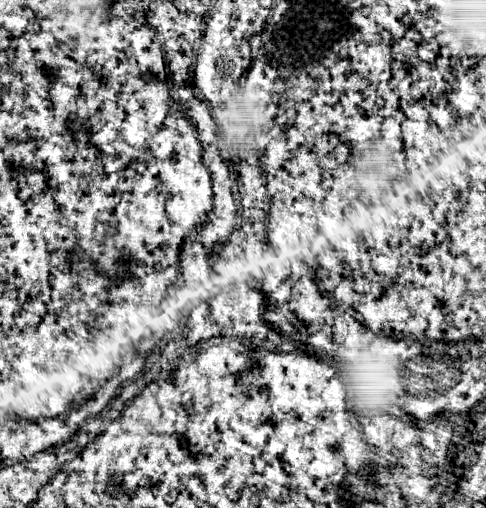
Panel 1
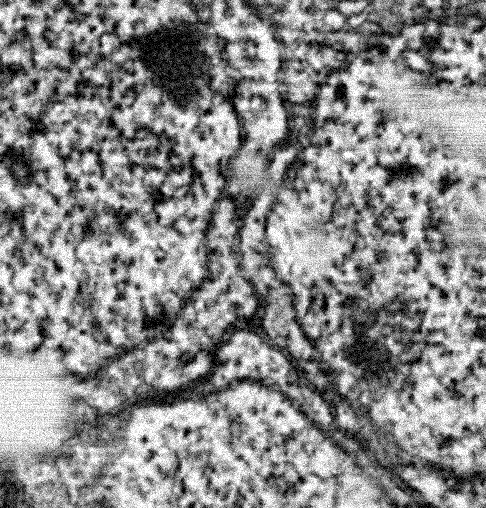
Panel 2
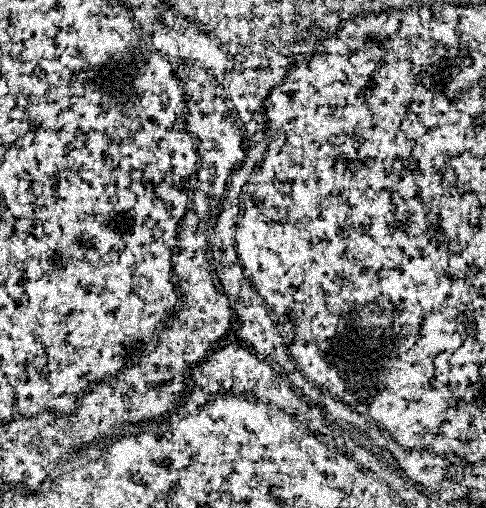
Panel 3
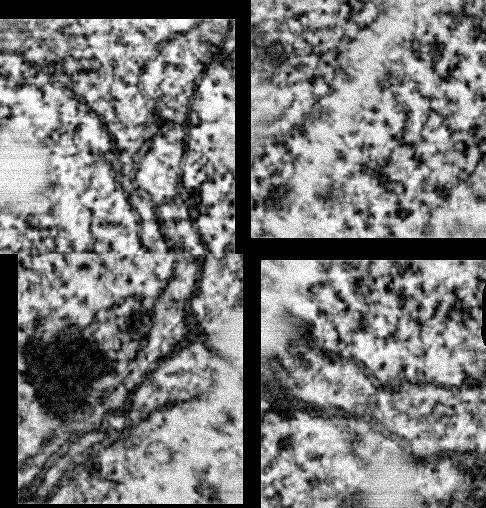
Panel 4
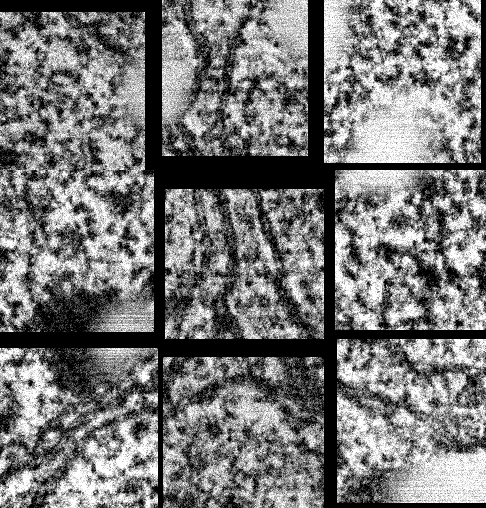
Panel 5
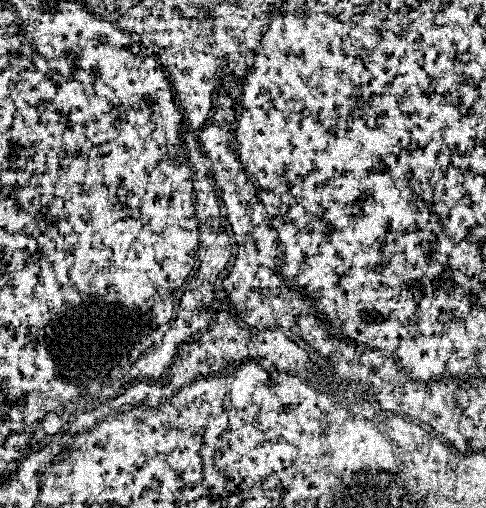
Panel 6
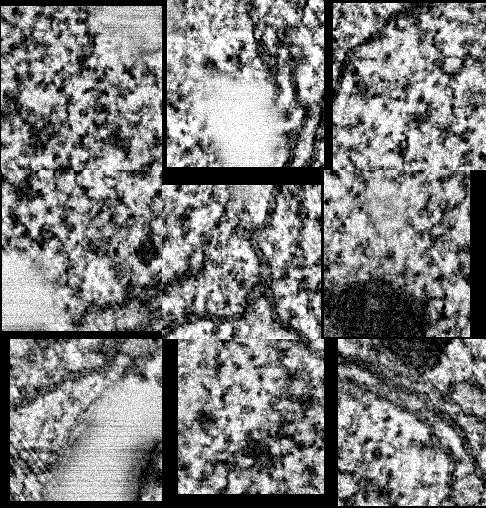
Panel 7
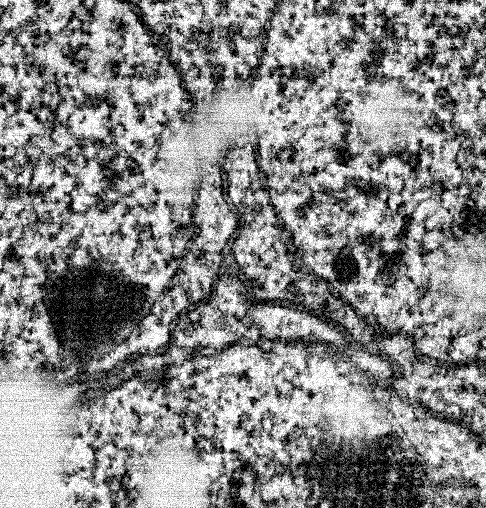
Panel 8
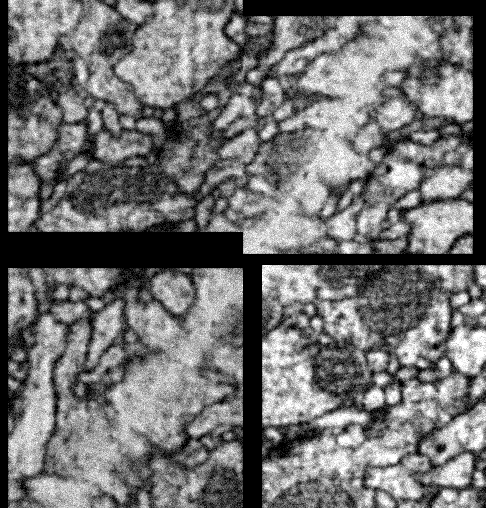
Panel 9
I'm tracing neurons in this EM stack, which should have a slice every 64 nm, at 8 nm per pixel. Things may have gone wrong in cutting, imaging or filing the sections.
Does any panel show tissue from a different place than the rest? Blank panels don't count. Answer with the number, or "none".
9

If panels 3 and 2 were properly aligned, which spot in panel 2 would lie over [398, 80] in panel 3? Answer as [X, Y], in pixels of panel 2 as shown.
[448, 89]

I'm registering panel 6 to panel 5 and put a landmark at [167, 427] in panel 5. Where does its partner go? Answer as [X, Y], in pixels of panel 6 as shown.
[167, 409]

